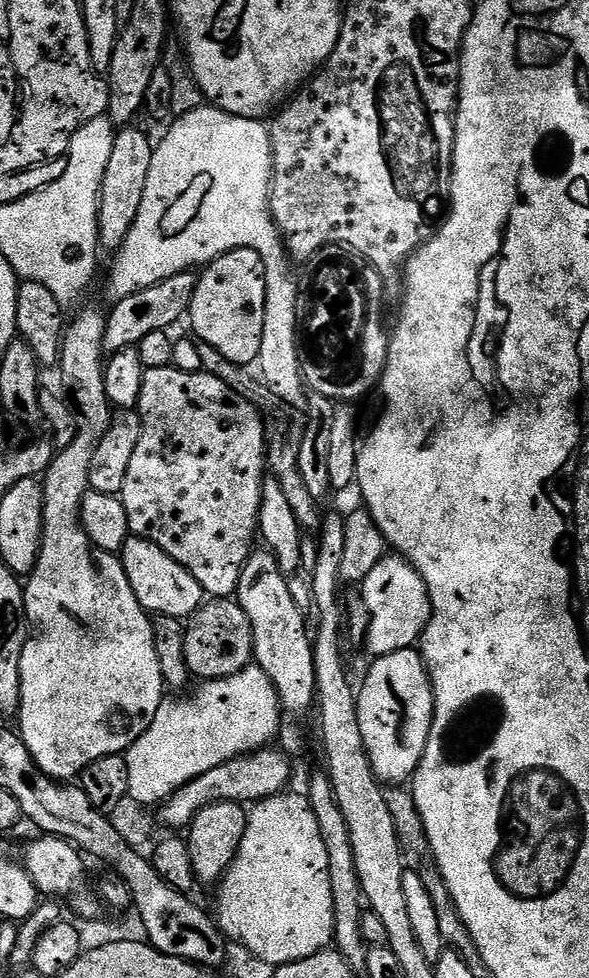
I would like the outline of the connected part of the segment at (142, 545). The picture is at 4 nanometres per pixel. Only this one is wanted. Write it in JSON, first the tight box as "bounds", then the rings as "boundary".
{"bounds":[118,535,205,621],"boundary":[[[129,535],[118,555],[126,570],[126,578],[130,578],[130,590],[134,590],[134,598],[138,598],[145,612],[156,616],[173,616],[183,621],[195,616],[201,604],[205,603],[204,587],[181,564],[174,562],[149,540]]]}

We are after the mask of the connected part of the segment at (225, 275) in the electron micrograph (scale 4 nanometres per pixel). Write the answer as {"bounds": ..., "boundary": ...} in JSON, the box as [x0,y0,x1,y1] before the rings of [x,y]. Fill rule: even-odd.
{"bounds":[188,250,266,366],"boundary":[[[254,250],[223,252],[199,273],[194,298],[188,307],[195,339],[209,343],[232,363],[252,366],[260,359],[262,326],[266,314],[266,270]],[[204,272],[204,273],[203,273]]]}

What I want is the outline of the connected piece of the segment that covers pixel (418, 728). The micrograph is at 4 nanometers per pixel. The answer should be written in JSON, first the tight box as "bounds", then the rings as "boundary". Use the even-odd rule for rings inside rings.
{"bounds":[356,647,433,786],"boundary":[[[415,647],[378,656],[371,661],[365,682],[356,693],[356,721],[377,780],[389,780],[389,785],[400,786],[415,776],[430,738],[433,714],[432,683],[424,659]]]}

